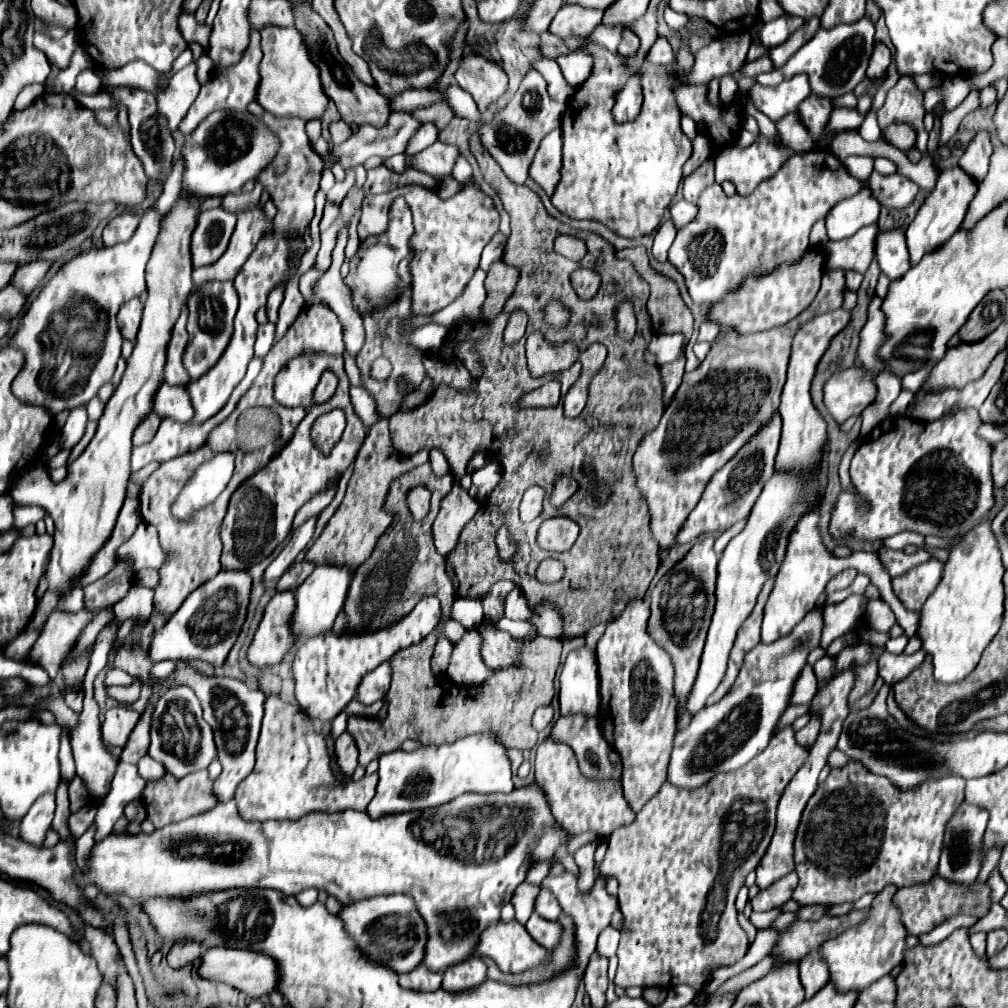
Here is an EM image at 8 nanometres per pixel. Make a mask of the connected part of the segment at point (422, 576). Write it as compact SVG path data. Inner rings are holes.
M426 462L417 468L404 474L400 480L396 480L390 488L388 500L386 500L386 510L394 516L394 524L386 530L386 534L380 538L376 550L372 552L372 556L358 566L350 590L348 590L348 598L344 604L344 612L348 616L348 626L356 632L366 632L366 630L378 630L378 628L386 628L390 624L394 624L396 620L404 618L418 600L422 600L424 596L436 596L442 600L442 610L447 616L443 616L442 622L437 628L450 619L450 606L452 606L452 580L446 574L446 560L444 556L440 556L432 544L432 524L440 510L440 502L450 492L454 484L451 474L445 476L434 476L430 463ZM424 484L431 492L430 510L428 516L420 522L412 522L412 514L408 510L408 502L406 502L406 492L412 490L414 486Z

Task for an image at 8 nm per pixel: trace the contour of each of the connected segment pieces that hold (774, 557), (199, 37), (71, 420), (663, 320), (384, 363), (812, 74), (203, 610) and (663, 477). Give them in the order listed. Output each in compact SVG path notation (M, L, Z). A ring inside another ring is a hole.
M774 470L774 476L770 476L764 484L744 530L728 542L718 562L716 610L700 658L700 670L696 676L696 684L692 686L692 692L684 702L684 712L688 712L690 716L696 716L696 712L704 708L708 696L718 688L720 680L724 678L724 672L728 668L728 656L734 646L736 634L742 622L750 616L756 598L762 590L762 584L770 576L778 574L778 568L784 560L784 552L788 548L788 536L792 534L792 528L796 528L796 520L800 518L800 512L808 508L806 504L820 504L824 498L824 488L826 488L826 472L824 476L812 476L812 488L800 488L800 484L796 484L788 474Z
M182 12L180 18L178 18L178 28L180 28L182 36L184 36L188 42L196 42L196 44L200 44L202 48L208 48L210 28L208 28L206 24L198 24L198 22L194 20L194 14Z
M78 406L78 408L70 410L68 420L62 428L62 448L70 450L80 442L80 438L84 436L84 430L86 430L86 422L88 422L86 406Z
M636 246L636 248L618 250L616 256L630 260L630 262L634 264L634 268L638 270L638 274L650 284L648 314L650 314L650 318L652 318L652 330L654 330L654 334L682 334L682 336L684 336L684 344L686 344L686 342L690 340L694 320L692 320L692 312L690 312L688 306L682 302L676 284L674 284L670 278L666 278L666 276L662 276L662 274L658 274L658 272L654 272L654 270L650 268L650 264L648 264L648 254L646 254L644 248L638 248L638 246Z
M379 357L371 364L370 373L374 379L385 380L392 370L390 361L386 357Z
M864 16L862 20L856 20L854 24L840 24L832 30L820 28L816 32L816 36L808 44L804 44L788 60L786 66L760 74L757 81L762 86L774 87L784 80L790 80L796 74L804 72L810 78L810 86L812 86L814 94L818 94L818 96L842 96L842 94L850 92L852 88L856 88L856 84L860 84L860 80L864 80L872 48L874 48L874 22L870 20L870 16ZM832 60L834 60L834 68L840 68L840 84L834 84Z
M220 570L212 580L196 588L180 606L180 610L154 636L150 660L202 660L212 666L222 666L232 646L236 644L250 604L252 576L246 570Z
M838 268L824 272L818 296L800 316L768 332L748 336L736 332L718 334L704 362L694 372L684 374L660 424L642 440L634 454L638 488L648 502L652 516L650 528L660 548L674 544L680 526L700 502L712 474L718 472L778 412L794 334L814 316L840 308L844 292L846 270Z

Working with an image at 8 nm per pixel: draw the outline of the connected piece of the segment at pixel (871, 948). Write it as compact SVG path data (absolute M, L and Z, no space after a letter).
M886 886L874 898L874 904L868 908L870 916L864 922L844 930L844 934L832 940L826 940L822 944L822 954L830 968L830 978L836 982L836 988L840 992L848 992L848 990L862 992L866 986L890 974L894 966L900 966L904 962L908 932L900 920L900 910L892 902L894 894L896 894L896 888Z

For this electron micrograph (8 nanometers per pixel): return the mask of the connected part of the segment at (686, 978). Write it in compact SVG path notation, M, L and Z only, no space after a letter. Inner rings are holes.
M788 726L780 734L776 734L768 748L752 758L750 764L744 768L730 772L730 774L718 774L708 784L704 784L698 790L684 790L674 788L672 784L664 782L658 796L652 798L638 814L636 820L630 826L618 828L608 838L608 850L600 864L602 874L610 874L618 880L618 902L620 910L624 914L624 930L622 940L618 946L618 970L614 984L620 988L628 986L640 986L640 988L674 988L678 984L690 984L696 990L704 988L704 968L718 964L718 966L730 966L738 962L746 954L746 932L740 928L736 920L736 908L734 900L738 890L744 884L744 878L748 872L752 872L768 844L774 832L774 818L776 818L776 806L778 800L792 780L792 776L798 772L798 768L804 764L808 752L806 748L798 746L794 740L794 730ZM734 800L754 800L762 802L768 814L768 824L762 830L762 838L754 838L754 844L738 854L726 854L722 852L724 846L724 824L728 822L728 816L732 812ZM704 924L712 924L714 928L714 940L708 940L708 930Z

